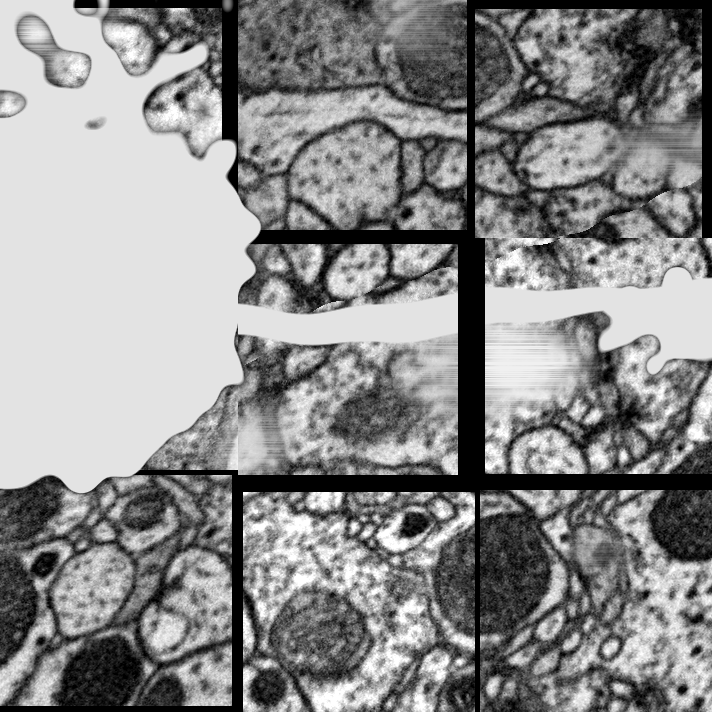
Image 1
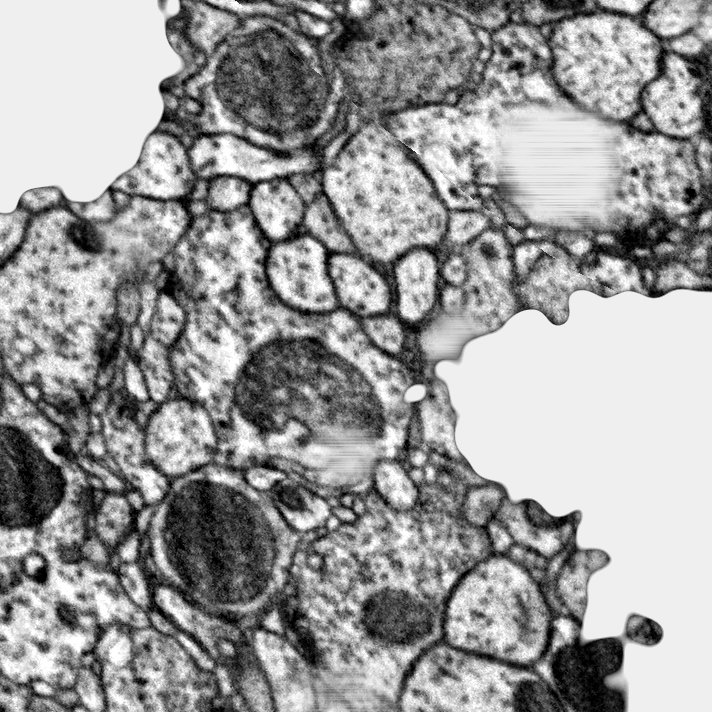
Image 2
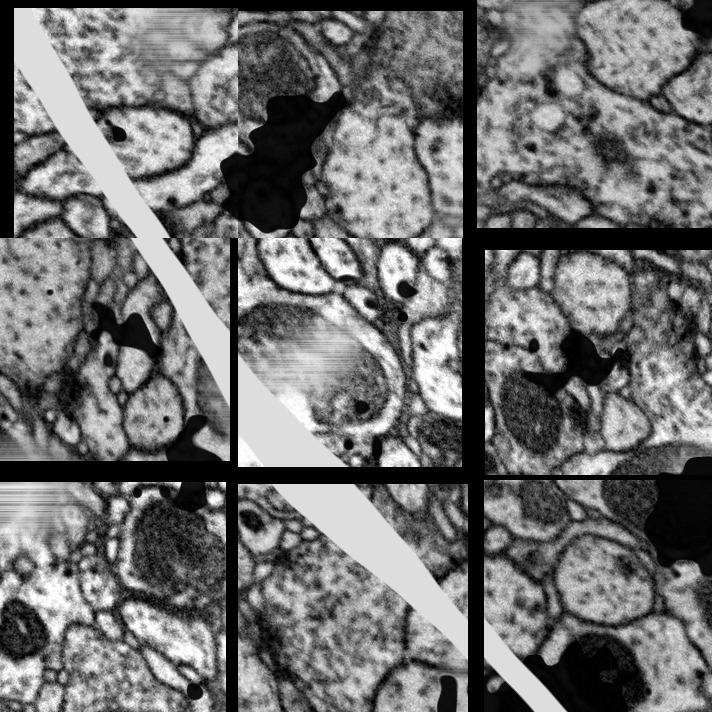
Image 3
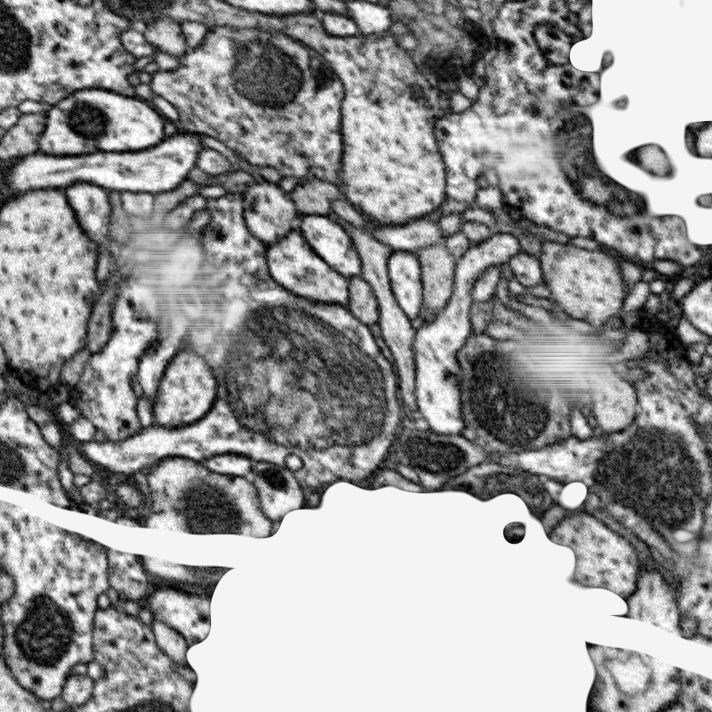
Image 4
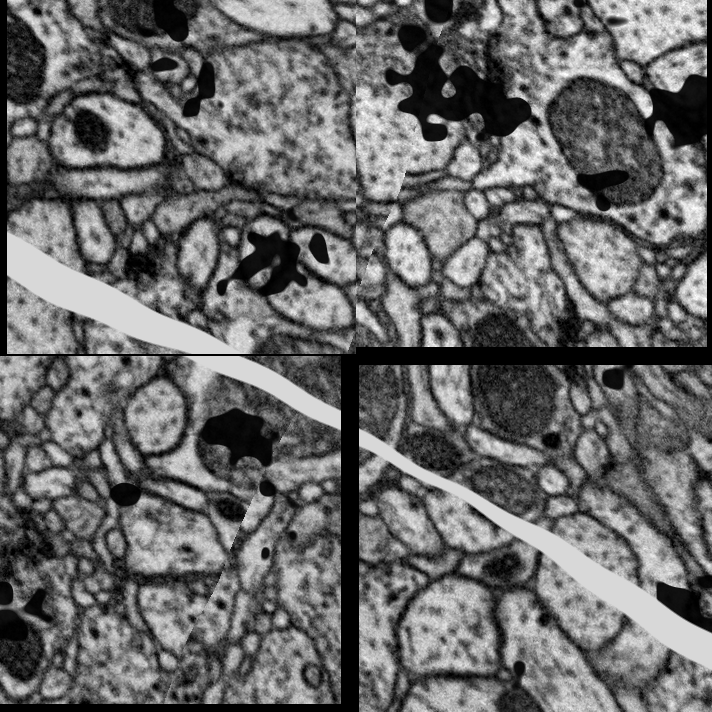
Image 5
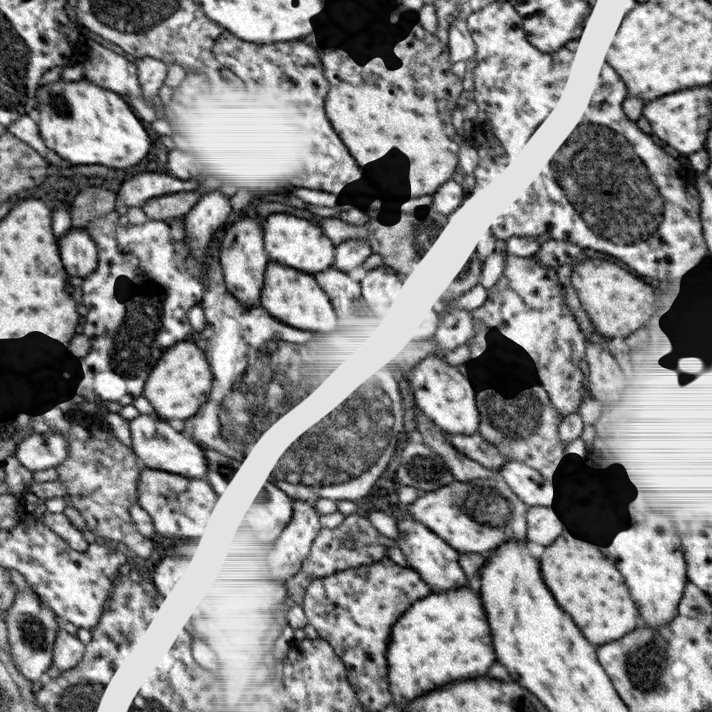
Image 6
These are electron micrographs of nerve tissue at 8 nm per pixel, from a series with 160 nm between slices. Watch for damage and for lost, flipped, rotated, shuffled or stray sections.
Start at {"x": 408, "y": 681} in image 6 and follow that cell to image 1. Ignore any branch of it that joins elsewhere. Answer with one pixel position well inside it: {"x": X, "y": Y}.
{"x": 198, "y": 587}

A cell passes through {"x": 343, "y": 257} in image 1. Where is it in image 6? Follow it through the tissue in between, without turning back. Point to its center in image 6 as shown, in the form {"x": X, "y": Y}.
{"x": 288, "y": 239}

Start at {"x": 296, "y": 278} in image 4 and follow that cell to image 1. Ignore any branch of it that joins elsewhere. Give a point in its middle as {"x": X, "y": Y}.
{"x": 428, "y": 224}

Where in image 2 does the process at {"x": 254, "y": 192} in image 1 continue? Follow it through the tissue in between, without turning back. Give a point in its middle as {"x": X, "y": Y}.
{"x": 493, "y": 313}

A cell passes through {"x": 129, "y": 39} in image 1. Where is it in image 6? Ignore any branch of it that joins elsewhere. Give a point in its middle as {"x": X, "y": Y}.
{"x": 675, "y": 41}

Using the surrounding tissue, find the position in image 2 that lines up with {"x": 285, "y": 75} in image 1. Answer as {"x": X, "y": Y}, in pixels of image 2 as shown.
{"x": 422, "y": 97}

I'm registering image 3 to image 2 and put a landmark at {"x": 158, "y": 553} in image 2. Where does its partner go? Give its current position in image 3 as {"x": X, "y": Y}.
{"x": 119, "y": 565}

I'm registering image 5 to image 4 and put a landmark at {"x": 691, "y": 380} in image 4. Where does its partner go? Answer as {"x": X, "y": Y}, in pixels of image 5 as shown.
{"x": 699, "y": 381}

